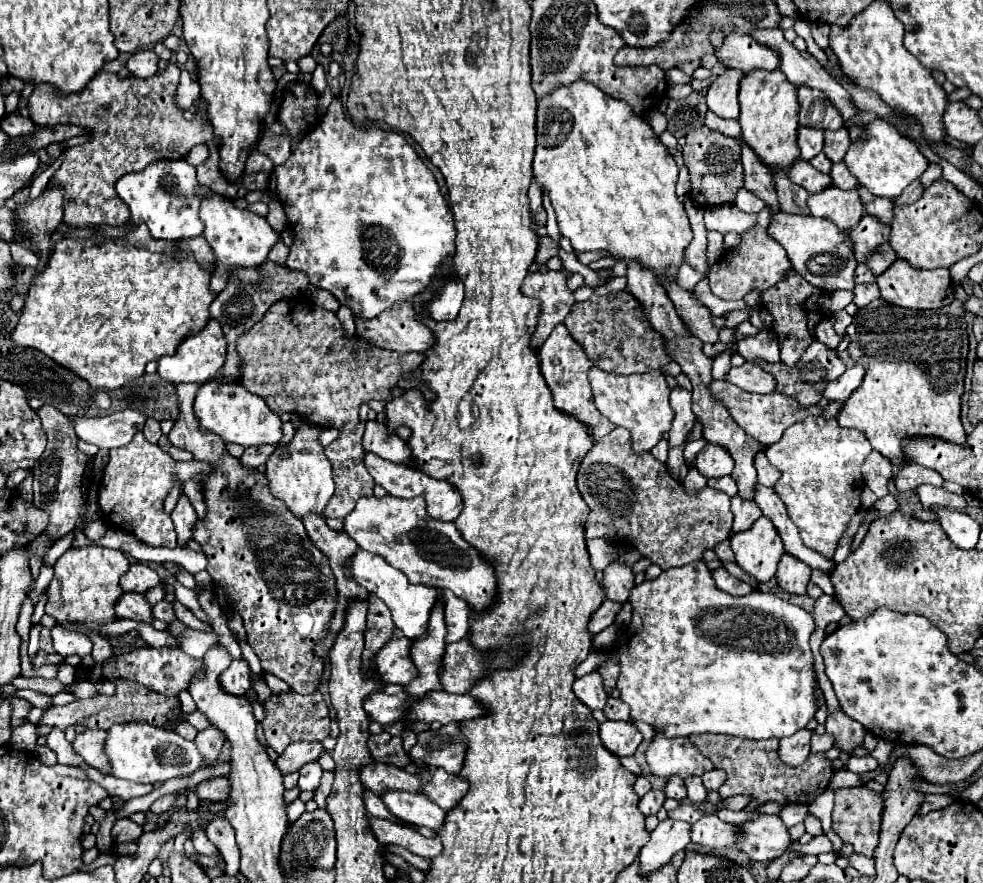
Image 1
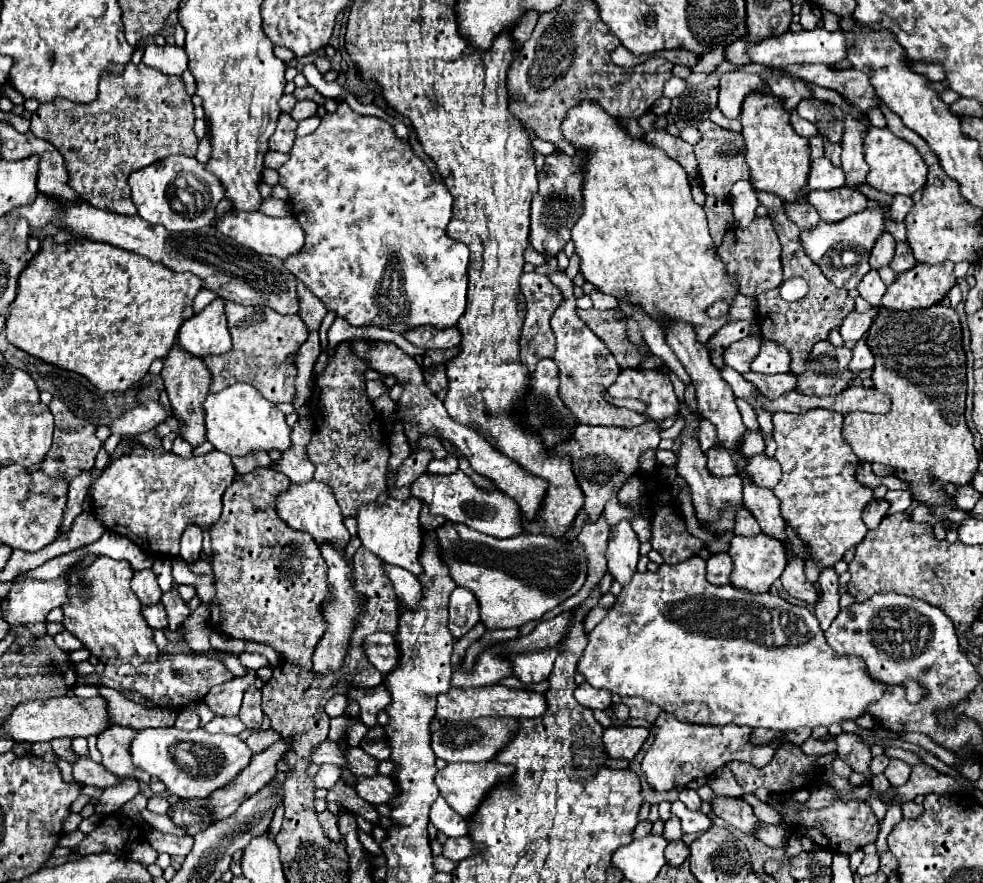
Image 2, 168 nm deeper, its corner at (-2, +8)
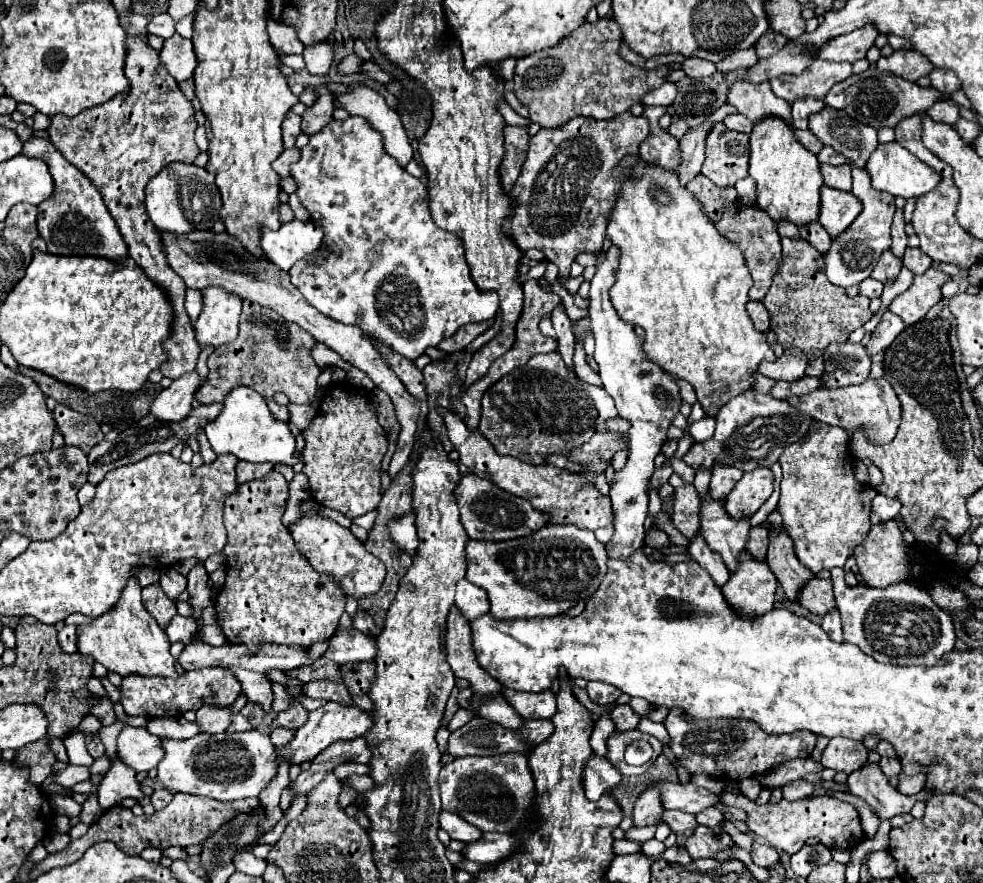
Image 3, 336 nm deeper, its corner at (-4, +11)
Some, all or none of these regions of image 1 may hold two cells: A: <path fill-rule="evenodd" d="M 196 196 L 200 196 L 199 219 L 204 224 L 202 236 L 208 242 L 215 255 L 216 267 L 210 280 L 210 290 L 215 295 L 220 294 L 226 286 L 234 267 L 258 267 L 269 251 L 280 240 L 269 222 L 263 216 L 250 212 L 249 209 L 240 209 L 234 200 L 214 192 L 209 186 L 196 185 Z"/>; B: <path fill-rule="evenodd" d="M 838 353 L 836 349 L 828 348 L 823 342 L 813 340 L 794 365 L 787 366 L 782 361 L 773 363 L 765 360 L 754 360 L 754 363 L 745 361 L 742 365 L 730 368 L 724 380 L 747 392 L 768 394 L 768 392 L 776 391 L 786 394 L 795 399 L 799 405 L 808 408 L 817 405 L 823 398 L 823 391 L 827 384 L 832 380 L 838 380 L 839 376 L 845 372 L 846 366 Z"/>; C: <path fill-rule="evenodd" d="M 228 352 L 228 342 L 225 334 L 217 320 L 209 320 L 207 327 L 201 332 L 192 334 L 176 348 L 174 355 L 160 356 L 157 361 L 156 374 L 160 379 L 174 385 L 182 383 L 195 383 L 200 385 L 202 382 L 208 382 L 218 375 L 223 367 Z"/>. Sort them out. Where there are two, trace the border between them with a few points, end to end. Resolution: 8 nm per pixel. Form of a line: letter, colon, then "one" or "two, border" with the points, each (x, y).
A: one
B: two, border (753, 363), (756, 363), (772, 377), (775, 383), (775, 390)
C: one

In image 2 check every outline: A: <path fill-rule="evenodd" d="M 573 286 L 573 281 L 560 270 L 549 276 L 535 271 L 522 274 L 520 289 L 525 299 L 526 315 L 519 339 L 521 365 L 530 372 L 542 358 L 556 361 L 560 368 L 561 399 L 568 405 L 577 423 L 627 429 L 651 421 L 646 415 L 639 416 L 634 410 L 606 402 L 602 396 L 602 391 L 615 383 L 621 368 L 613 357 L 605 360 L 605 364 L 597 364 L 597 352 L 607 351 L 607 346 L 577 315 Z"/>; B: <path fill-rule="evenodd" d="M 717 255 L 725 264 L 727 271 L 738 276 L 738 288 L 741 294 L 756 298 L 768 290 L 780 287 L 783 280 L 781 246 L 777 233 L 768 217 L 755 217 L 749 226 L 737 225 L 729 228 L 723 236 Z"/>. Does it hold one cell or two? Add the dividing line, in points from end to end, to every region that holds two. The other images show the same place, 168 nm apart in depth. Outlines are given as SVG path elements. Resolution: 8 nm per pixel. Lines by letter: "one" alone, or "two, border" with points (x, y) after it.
A: two, border (548, 276), (562, 295), (549, 320), (555, 340), (552, 357)
B: one

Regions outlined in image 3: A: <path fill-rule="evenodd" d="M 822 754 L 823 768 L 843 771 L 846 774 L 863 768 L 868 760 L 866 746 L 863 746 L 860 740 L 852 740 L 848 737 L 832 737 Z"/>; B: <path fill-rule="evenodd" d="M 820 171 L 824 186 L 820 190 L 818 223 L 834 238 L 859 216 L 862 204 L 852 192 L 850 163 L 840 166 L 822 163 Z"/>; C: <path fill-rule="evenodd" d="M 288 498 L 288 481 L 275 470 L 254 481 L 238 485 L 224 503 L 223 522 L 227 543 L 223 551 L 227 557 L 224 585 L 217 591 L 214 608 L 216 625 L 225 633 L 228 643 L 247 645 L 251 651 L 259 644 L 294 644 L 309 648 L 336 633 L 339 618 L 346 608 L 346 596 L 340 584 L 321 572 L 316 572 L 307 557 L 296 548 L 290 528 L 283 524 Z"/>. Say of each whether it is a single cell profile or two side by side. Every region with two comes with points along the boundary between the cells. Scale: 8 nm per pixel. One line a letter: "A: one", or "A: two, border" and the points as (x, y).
A: one
B: two, border (824, 186), (838, 188), (851, 192)
C: one

